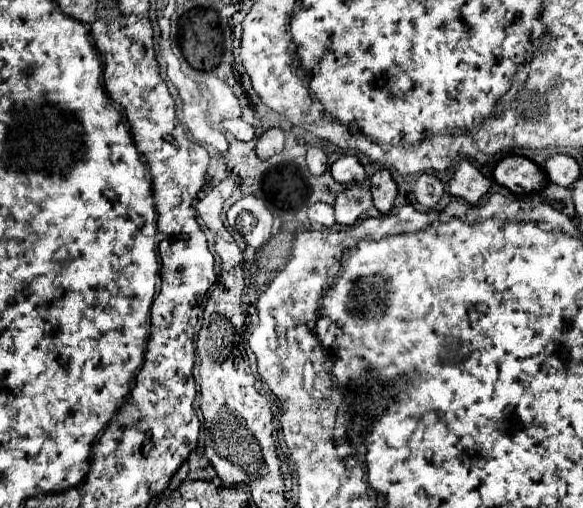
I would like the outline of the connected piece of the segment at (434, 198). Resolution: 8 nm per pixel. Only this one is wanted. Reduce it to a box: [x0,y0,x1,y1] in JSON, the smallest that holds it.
[413,174,445,208]

